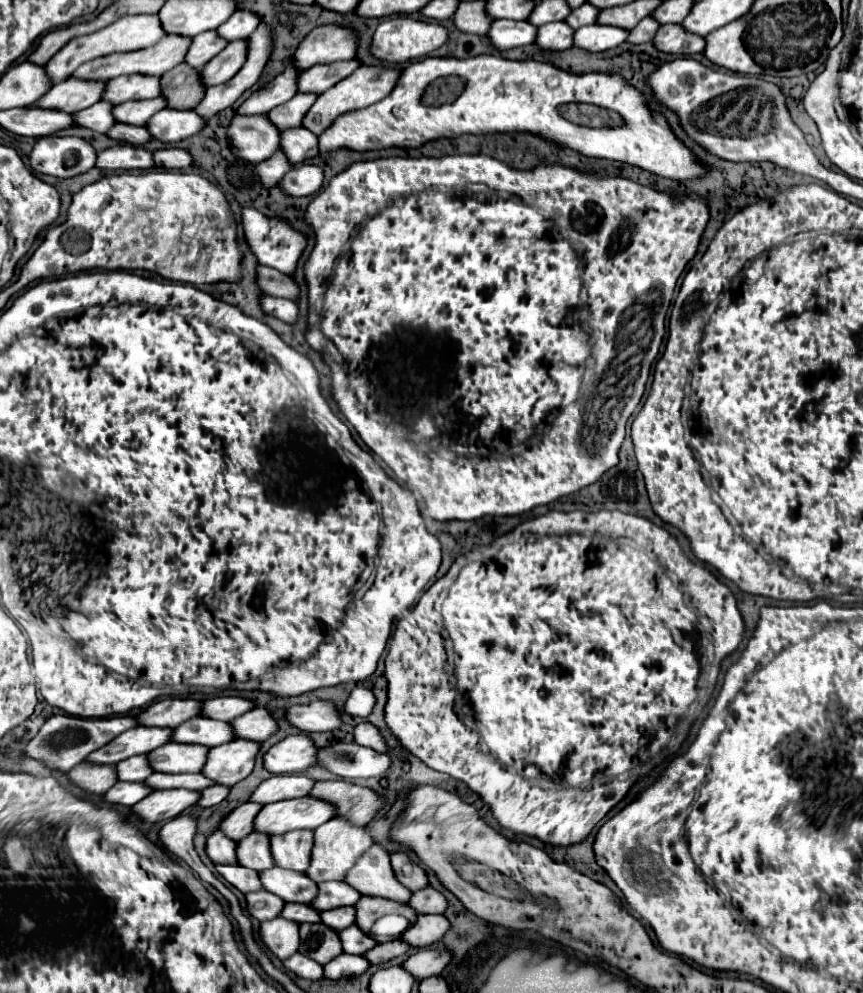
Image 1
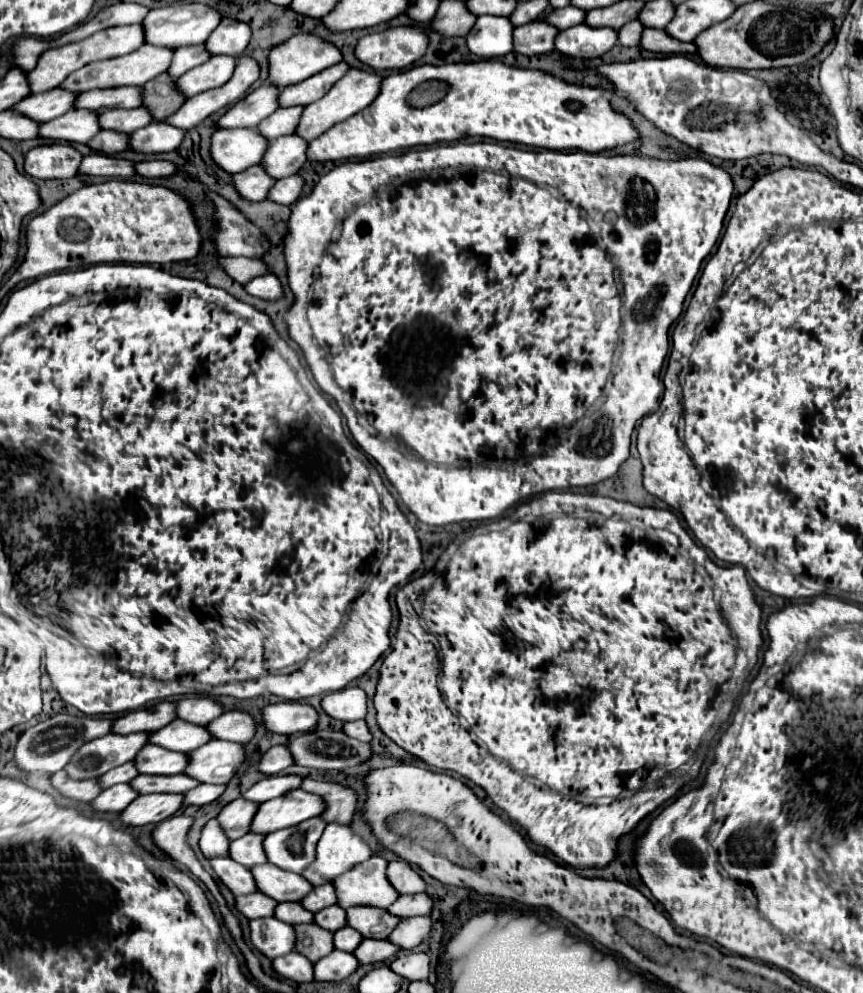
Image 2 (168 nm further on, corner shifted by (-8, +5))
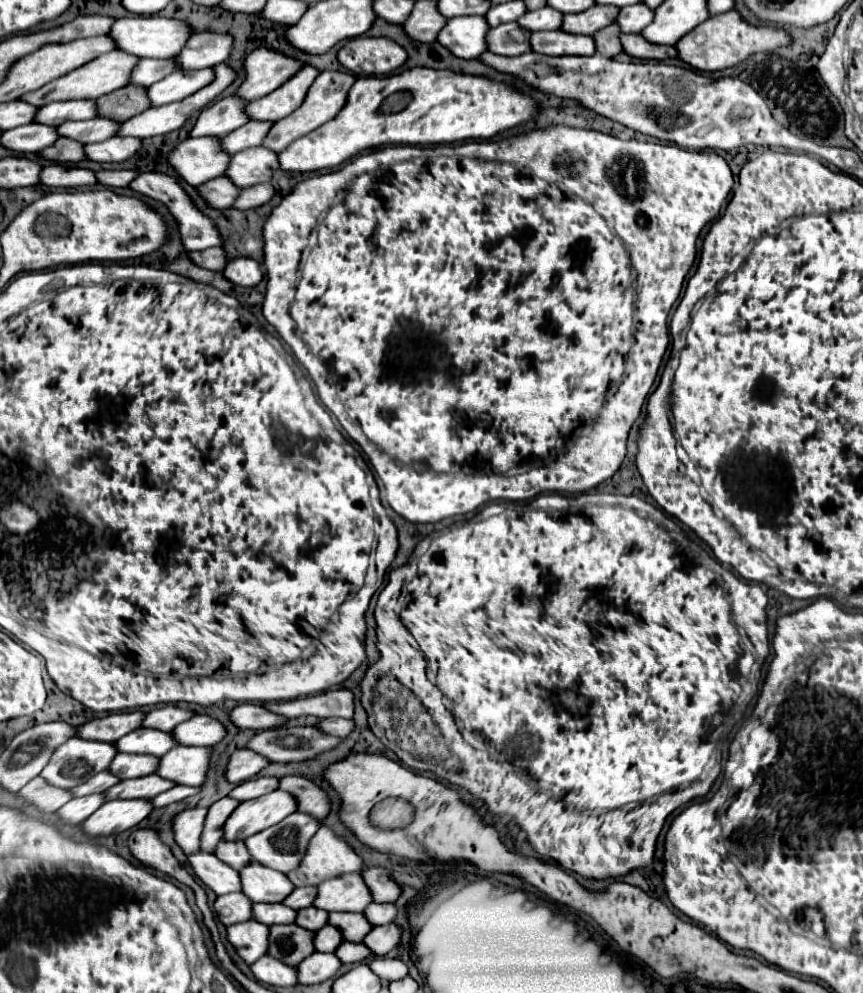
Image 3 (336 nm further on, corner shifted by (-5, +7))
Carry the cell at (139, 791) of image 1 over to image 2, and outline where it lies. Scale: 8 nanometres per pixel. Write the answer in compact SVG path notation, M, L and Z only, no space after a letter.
M121 783L121 785L113 785L109 789L105 789L103 793L99 793L93 801L91 801L91 809L95 813L119 813L125 809L125 805L129 805L133 799L137 797L137 793L131 789L131 785Z

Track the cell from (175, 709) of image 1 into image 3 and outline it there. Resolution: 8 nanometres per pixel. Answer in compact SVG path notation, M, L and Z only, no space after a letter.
M126 711L126 713L112 713L100 719L92 719L84 723L78 731L78 737L84 739L104 739L108 743L118 741L120 737L128 735L130 731L142 727L144 713L142 711Z

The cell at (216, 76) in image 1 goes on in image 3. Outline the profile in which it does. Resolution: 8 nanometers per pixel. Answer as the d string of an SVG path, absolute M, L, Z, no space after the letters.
M212 67L198 69L198 71L174 71L174 75L168 75L166 79L150 85L148 97L154 107L168 105L174 101L182 101L188 95L194 95L194 91L200 91L212 81L214 81Z

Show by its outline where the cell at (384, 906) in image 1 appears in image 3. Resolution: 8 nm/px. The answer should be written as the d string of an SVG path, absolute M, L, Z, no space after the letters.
M330 913L328 919L330 925L338 927L344 935L344 940L354 943L363 942L364 937L372 931L373 926L368 923L368 919L364 917L364 913Z

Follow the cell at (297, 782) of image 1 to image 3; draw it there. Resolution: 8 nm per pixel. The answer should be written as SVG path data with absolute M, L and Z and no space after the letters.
M254 777L254 779L248 779L242 785L234 787L230 791L230 797L238 799L238 801L250 801L250 799L262 797L262 795L278 789L278 783L280 781L276 777Z

